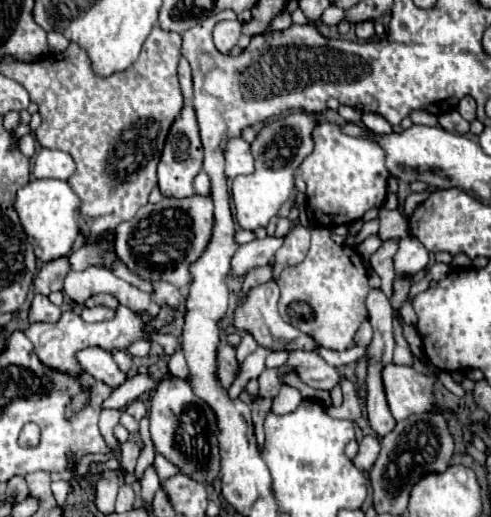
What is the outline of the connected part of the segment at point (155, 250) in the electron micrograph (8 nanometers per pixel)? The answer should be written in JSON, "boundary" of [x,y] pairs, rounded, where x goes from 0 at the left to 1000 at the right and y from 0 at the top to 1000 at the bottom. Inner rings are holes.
{"boundary":[[[332,381],[320,397],[291,397],[267,427],[251,427],[234,443],[234,485],[246,505],[299,544],[348,544],[377,555],[389,544],[385,509],[393,509],[422,478],[434,439],[434,393],[426,381]]]}

